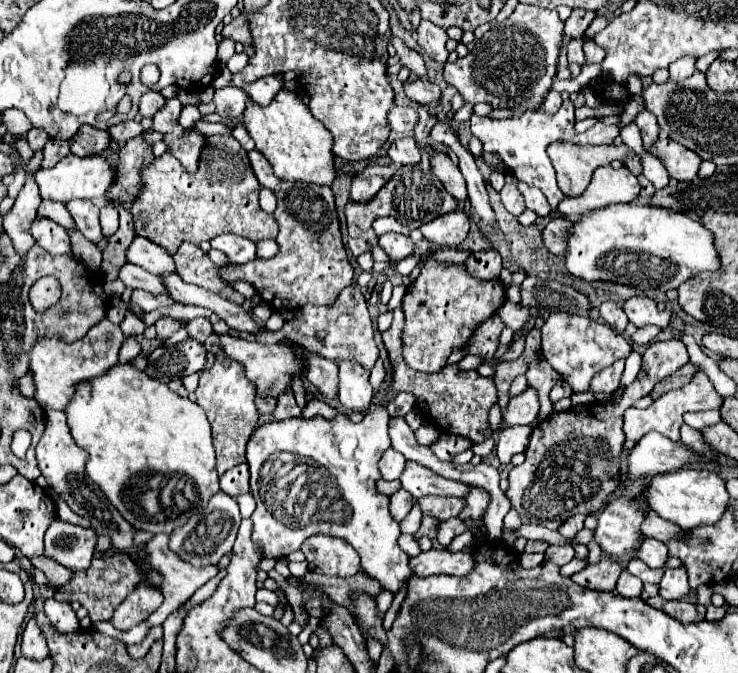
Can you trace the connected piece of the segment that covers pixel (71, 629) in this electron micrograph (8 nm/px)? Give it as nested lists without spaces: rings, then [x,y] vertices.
[[[46,600],[44,602],[44,610],[46,610],[46,616],[50,618],[52,626],[58,630],[58,632],[64,632],[64,634],[74,634],[80,630],[80,622],[72,610],[70,604],[64,604],[64,602],[56,602],[56,600]]]

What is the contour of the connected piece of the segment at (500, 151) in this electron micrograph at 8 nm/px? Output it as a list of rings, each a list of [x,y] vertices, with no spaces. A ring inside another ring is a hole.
[[[570,98],[563,100],[560,110],[554,116],[546,116],[542,110],[534,110],[534,112],[528,110],[528,112],[522,112],[522,114],[518,114],[514,118],[506,118],[506,120],[490,120],[490,118],[482,118],[482,116],[472,116],[470,122],[472,122],[472,134],[484,142],[484,152],[498,154],[504,160],[504,164],[508,166],[508,170],[520,182],[526,182],[528,186],[542,190],[544,196],[548,198],[552,210],[558,210],[558,204],[560,204],[560,200],[566,198],[566,194],[560,192],[560,188],[558,188],[556,172],[554,172],[554,166],[546,154],[546,148],[552,142],[570,142],[570,144],[578,144],[578,146],[612,144],[614,138],[620,136],[618,126],[608,126],[604,122],[598,122],[584,134],[574,132]]]

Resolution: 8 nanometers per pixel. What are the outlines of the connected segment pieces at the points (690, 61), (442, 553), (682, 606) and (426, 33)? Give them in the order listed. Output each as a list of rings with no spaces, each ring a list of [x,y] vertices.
[[[688,56],[676,60],[676,62],[668,68],[668,70],[670,70],[670,80],[682,82],[682,80],[686,80],[688,76],[692,76],[692,74],[696,72],[694,62],[696,62],[696,60],[694,60],[694,58],[688,58]]]
[[[430,548],[428,552],[412,558],[412,570],[416,576],[432,576],[432,574],[450,574],[450,576],[466,576],[474,570],[476,560],[468,552],[448,552],[446,548]]]
[[[654,596],[654,598],[648,598],[646,604],[650,604],[656,610],[666,612],[674,620],[678,620],[680,624],[700,622],[700,620],[704,620],[704,614],[706,614],[706,606],[700,606],[700,604],[694,604],[688,600],[672,600],[670,602],[670,600],[664,600],[660,596]]]
[[[422,20],[418,26],[418,46],[436,62],[444,64],[448,62],[448,50],[446,50],[446,30],[440,26],[434,26],[432,22]]]

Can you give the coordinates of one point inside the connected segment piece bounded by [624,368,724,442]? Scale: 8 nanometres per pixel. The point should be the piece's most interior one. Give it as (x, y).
(665, 415)

